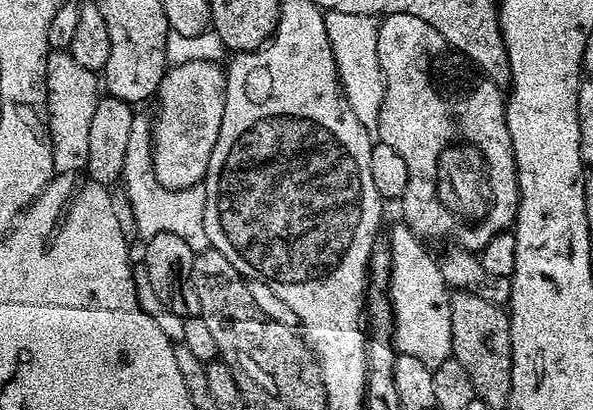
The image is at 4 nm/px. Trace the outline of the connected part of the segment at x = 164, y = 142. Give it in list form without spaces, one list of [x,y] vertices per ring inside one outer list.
[[[189,60],[183,64],[167,67],[166,76],[156,93],[158,117],[152,120],[152,143],[154,157],[152,166],[160,186],[168,190],[184,190],[202,184],[208,170],[208,158],[220,138],[220,122],[224,122],[224,98],[226,97],[226,74],[221,63],[212,60]]]

